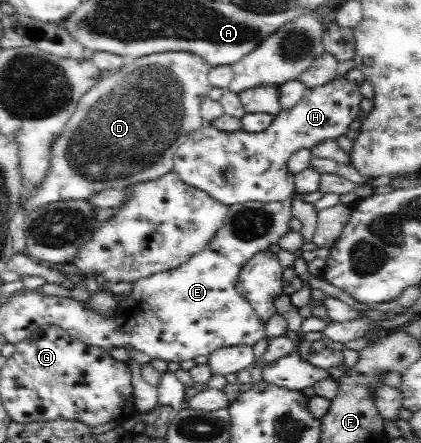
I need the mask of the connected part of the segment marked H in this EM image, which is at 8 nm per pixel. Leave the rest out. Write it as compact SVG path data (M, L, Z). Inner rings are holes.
M344 76L334 78L331 82L320 87L308 88L305 90L303 98L292 106L289 110L282 110L271 124L261 132L221 132L212 126L203 126L195 130L177 147L172 156L173 169L181 177L181 180L201 189L211 198L217 200L225 206L231 207L237 204L248 202L285 202L289 198L295 197L295 179L288 169L289 157L299 148L311 148L320 140L326 138L335 139L345 134L345 131L352 126L352 120L358 114L359 102L362 94L359 85L355 81L347 80Z

